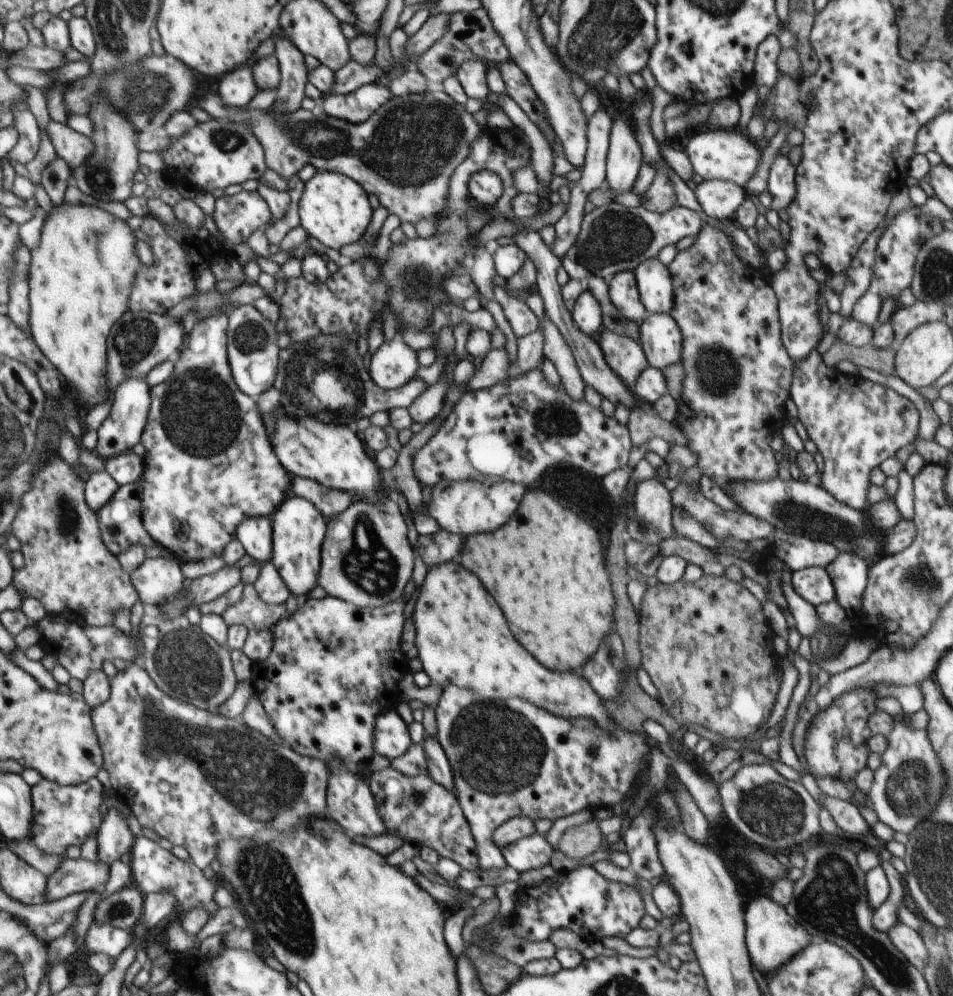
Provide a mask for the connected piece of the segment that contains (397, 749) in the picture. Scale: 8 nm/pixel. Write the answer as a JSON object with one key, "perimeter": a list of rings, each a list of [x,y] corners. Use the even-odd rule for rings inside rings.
{"perimeter":[[[395,707],[376,717],[373,732],[373,747],[376,753],[391,761],[402,756],[412,743],[408,725],[398,715]]]}

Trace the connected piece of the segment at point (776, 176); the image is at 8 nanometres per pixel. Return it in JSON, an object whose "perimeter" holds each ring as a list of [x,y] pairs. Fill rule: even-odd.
{"perimeter":[[[778,154],[772,162],[768,178],[768,192],[772,195],[772,210],[787,210],[796,198],[795,167],[787,156]]]}

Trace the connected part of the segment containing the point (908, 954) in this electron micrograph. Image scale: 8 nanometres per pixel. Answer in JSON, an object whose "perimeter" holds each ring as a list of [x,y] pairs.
{"perimeter":[[[898,922],[890,930],[887,930],[886,933],[892,944],[919,971],[922,971],[927,966],[927,948],[919,932],[904,923]]]}

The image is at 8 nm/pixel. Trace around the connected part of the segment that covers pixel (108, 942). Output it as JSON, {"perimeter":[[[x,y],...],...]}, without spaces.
{"perimeter":[[[92,922],[85,934],[85,948],[91,953],[104,953],[118,958],[124,949],[131,944],[132,932],[116,928],[111,924]]]}

